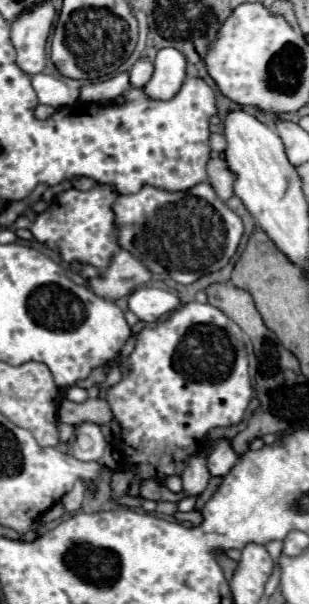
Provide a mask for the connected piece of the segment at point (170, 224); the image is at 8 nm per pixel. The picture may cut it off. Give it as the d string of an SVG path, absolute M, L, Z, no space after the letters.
M209 183L177 193L145 185L139 193L119 195L113 211L121 249L133 253L153 273L185 285L223 269L243 235L241 219L217 197Z

